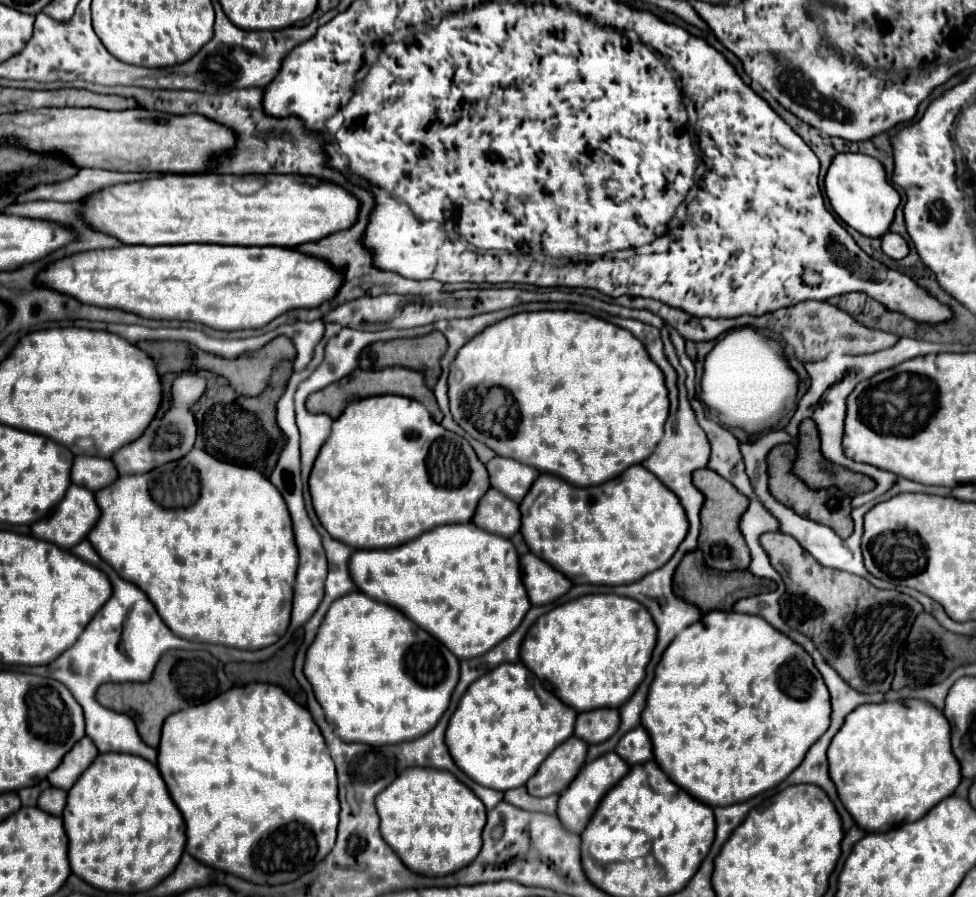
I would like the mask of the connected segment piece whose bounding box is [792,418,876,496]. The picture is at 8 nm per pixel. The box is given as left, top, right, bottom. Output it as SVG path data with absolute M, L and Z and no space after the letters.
M812 418L800 424L798 458L794 462L792 472L814 490L828 488L834 484L840 490L844 490L848 496L868 492L876 486L870 476L856 474L844 466L836 466L834 462L822 458L820 436L818 436L816 422L812 422Z

